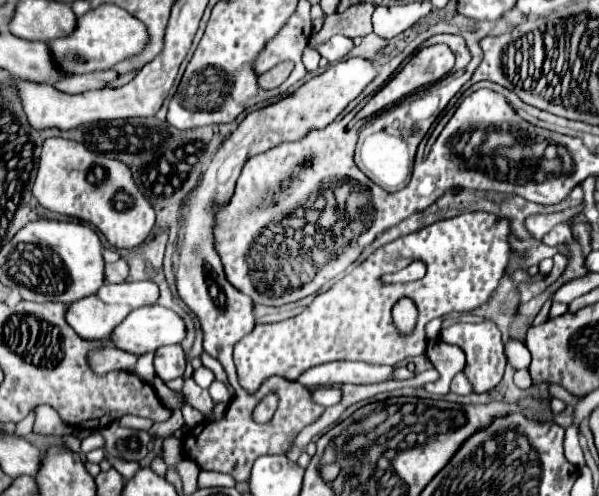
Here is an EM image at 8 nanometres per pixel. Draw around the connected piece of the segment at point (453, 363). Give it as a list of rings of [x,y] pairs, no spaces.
[[[430,340],[426,352],[428,352],[428,358],[434,364],[434,368],[440,372],[440,380],[434,384],[426,384],[424,388],[426,388],[426,392],[446,396],[452,378],[458,372],[462,372],[462,368],[464,368],[464,362],[466,362],[464,354],[462,354],[462,350],[458,350],[458,346],[450,346],[440,340]]]

